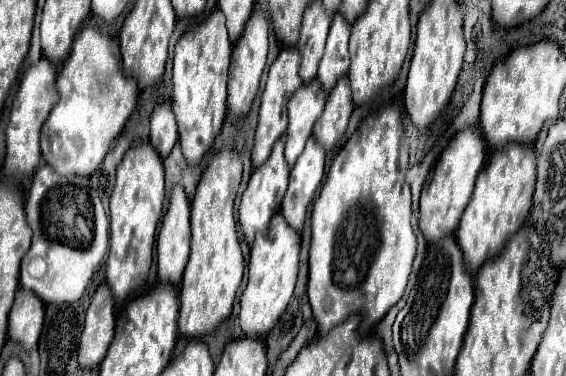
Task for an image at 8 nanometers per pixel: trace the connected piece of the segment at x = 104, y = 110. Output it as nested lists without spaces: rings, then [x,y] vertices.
[[[86,26],[72,44],[68,60],[62,64],[56,86],[60,100],[46,118],[40,132],[40,148],[48,166],[72,160],[76,176],[90,176],[102,164],[114,138],[122,132],[138,100],[138,82],[122,72],[120,42],[102,34],[96,26]]]

